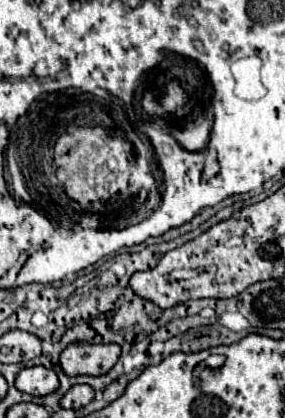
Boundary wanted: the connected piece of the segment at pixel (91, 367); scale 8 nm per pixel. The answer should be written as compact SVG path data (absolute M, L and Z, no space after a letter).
M74 343L62 351L60 365L68 377L106 375L118 361L118 345L86 345Z

